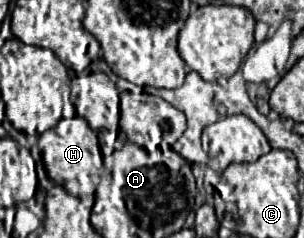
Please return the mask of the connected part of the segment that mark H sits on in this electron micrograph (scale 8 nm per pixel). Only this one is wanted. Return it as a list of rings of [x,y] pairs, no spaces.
[[[77,116],[71,120],[59,120],[55,128],[43,132],[37,145],[41,160],[45,162],[47,174],[54,186],[63,186],[75,198],[93,196],[94,205],[95,191],[101,180],[105,162],[105,156],[100,151],[97,132],[89,128],[89,124],[83,118]]]

